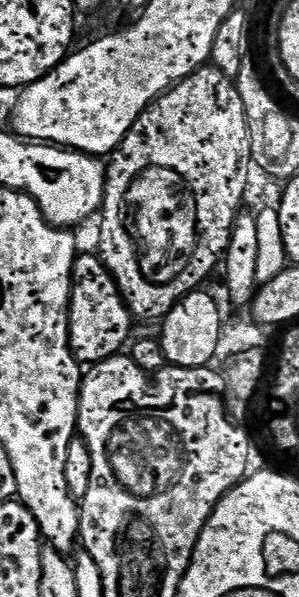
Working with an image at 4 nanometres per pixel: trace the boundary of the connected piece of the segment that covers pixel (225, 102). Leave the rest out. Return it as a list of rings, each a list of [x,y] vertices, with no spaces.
[[[213,65],[192,71],[160,95],[138,117],[126,137],[115,148],[106,163],[104,204],[100,210],[100,233],[96,235],[96,251],[104,251],[104,243],[120,243],[116,239],[116,215],[120,215],[120,199],[128,185],[130,173],[144,163],[164,163],[176,167],[185,177],[197,202],[200,255],[184,271],[179,282],[172,283],[172,299],[184,299],[199,290],[204,281],[219,268],[229,247],[232,229],[244,205],[248,167],[252,164],[249,127],[245,106],[235,80]]]

